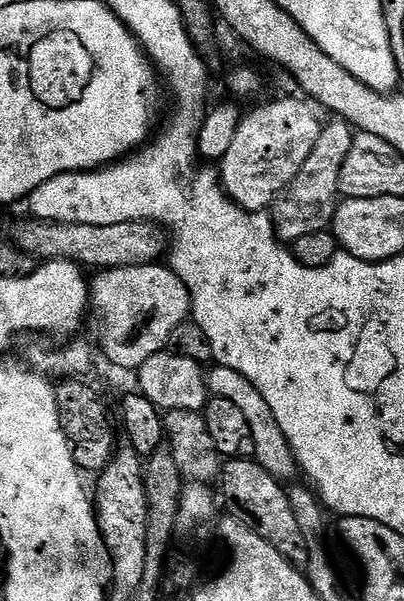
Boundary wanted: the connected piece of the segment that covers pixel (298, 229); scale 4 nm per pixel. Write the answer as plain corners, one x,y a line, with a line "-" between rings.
330,120
326,122
320,132
320,140
316,140
316,148
312,148
312,156
304,160
304,168
286,186
285,190
274,199
273,206
269,207
270,219
274,221
274,233
278,235
283,243
293,244
300,240
300,236
308,236
312,232
320,232
327,229
333,223
334,213
338,211
340,201
340,191
338,181
340,180
340,168
344,164
345,157
348,156
348,148
356,133
355,127
343,120

